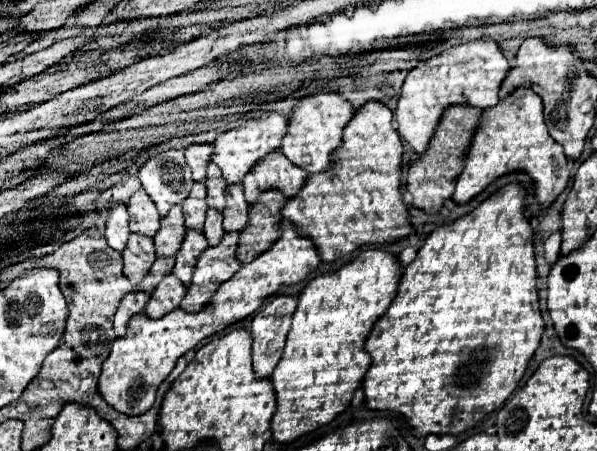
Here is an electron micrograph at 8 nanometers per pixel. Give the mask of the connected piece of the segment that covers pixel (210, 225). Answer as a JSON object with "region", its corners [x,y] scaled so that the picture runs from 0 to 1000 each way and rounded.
{"region":[[[348,466],[345,497],[342,497],[342,523],[348,528],[352,545],[369,541],[372,523],[375,523],[375,506],[372,506],[372,475],[369,475],[369,470],[355,470],[355,466]]]}

